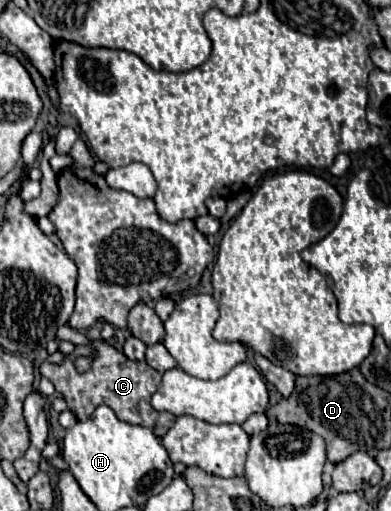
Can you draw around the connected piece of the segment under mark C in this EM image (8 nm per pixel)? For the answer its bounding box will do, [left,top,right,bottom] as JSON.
[40,340,176,438]

